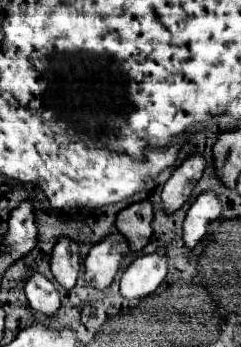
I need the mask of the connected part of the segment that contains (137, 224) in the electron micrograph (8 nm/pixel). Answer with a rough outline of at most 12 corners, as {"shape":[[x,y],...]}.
{"shape":[[134,202],[118,214],[116,228],[132,250],[150,242],[154,206]]}

